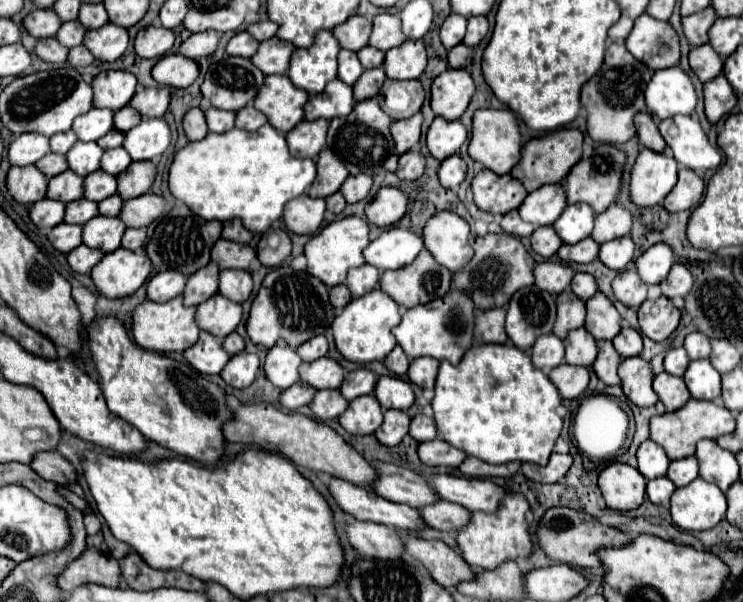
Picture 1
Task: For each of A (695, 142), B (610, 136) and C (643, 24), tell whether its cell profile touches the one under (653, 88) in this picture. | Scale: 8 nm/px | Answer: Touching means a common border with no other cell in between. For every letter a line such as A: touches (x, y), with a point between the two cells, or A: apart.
A: touches (667, 118)
B: touches (644, 91)
C: touches (666, 67)

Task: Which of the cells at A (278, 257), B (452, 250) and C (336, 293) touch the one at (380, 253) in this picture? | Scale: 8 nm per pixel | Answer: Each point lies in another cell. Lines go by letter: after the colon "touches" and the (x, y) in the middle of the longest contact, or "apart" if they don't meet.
A: apart
B: touches (423, 241)
C: apart

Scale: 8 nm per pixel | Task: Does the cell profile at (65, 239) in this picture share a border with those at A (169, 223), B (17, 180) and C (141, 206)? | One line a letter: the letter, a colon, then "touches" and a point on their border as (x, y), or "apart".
A: apart
B: apart
C: apart

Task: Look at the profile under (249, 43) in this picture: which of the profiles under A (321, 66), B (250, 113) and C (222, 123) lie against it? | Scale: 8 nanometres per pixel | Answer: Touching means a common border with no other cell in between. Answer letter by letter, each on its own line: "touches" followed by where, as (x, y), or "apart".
A: apart
B: apart
C: apart

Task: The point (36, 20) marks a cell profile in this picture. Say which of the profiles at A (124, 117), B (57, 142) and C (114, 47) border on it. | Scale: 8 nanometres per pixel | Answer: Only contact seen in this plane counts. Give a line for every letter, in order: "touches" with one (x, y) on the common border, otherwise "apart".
A: apart
B: apart
C: apart

